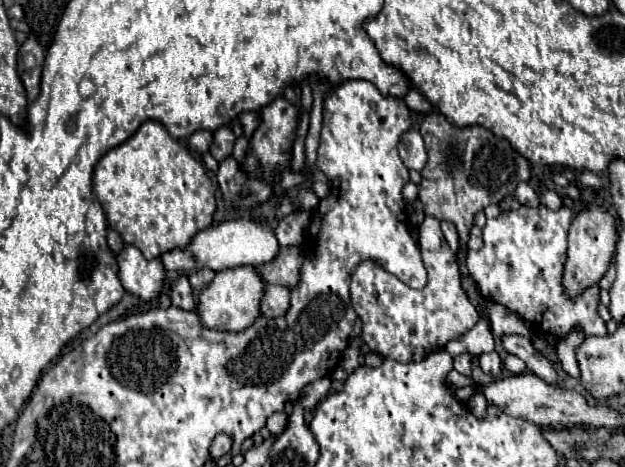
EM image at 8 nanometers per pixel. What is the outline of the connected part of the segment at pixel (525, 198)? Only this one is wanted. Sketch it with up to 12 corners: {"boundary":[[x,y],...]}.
{"boundary":[[530,183],[518,185],[516,199],[528,207],[540,207],[540,197]]}

